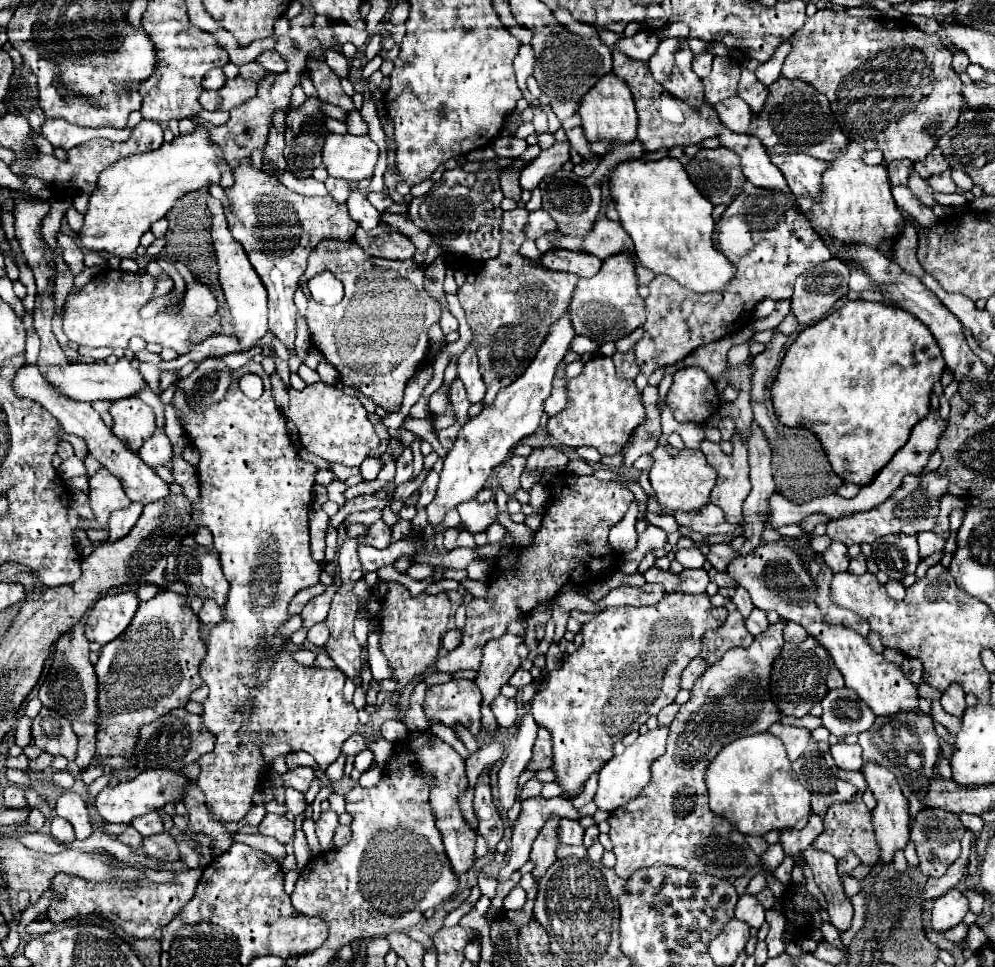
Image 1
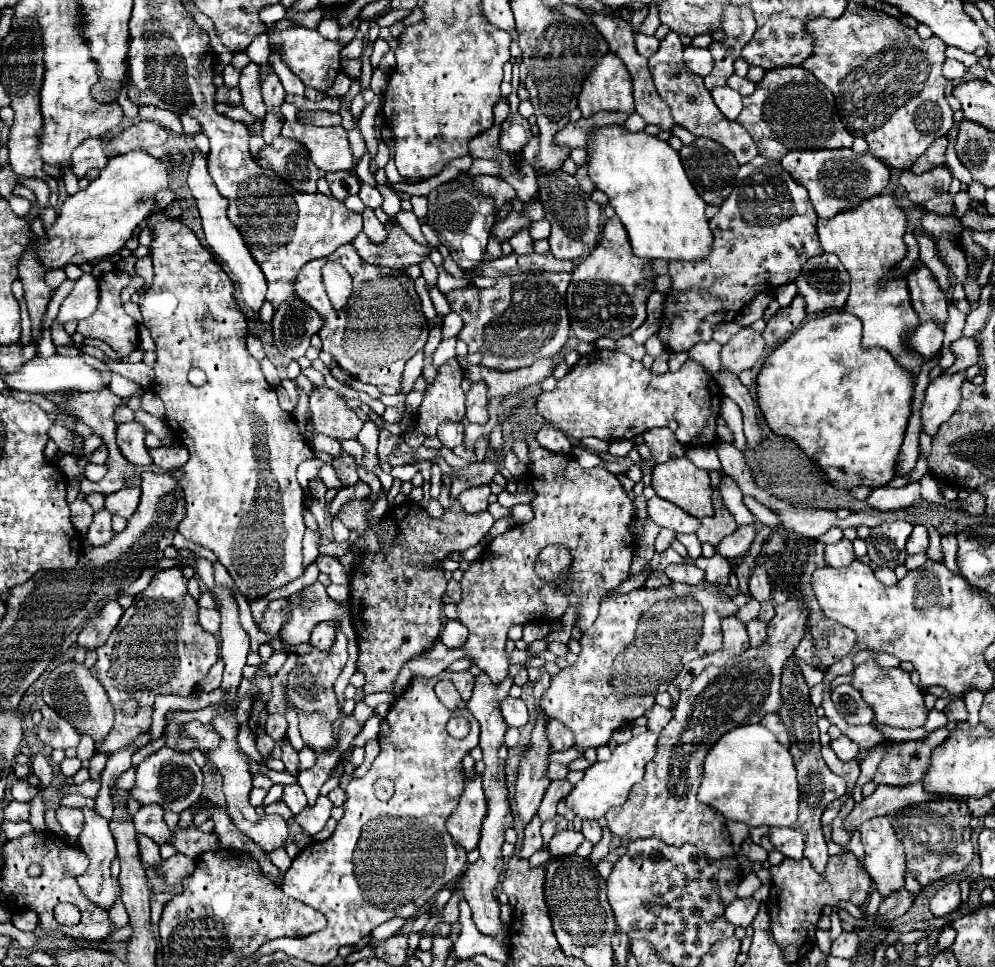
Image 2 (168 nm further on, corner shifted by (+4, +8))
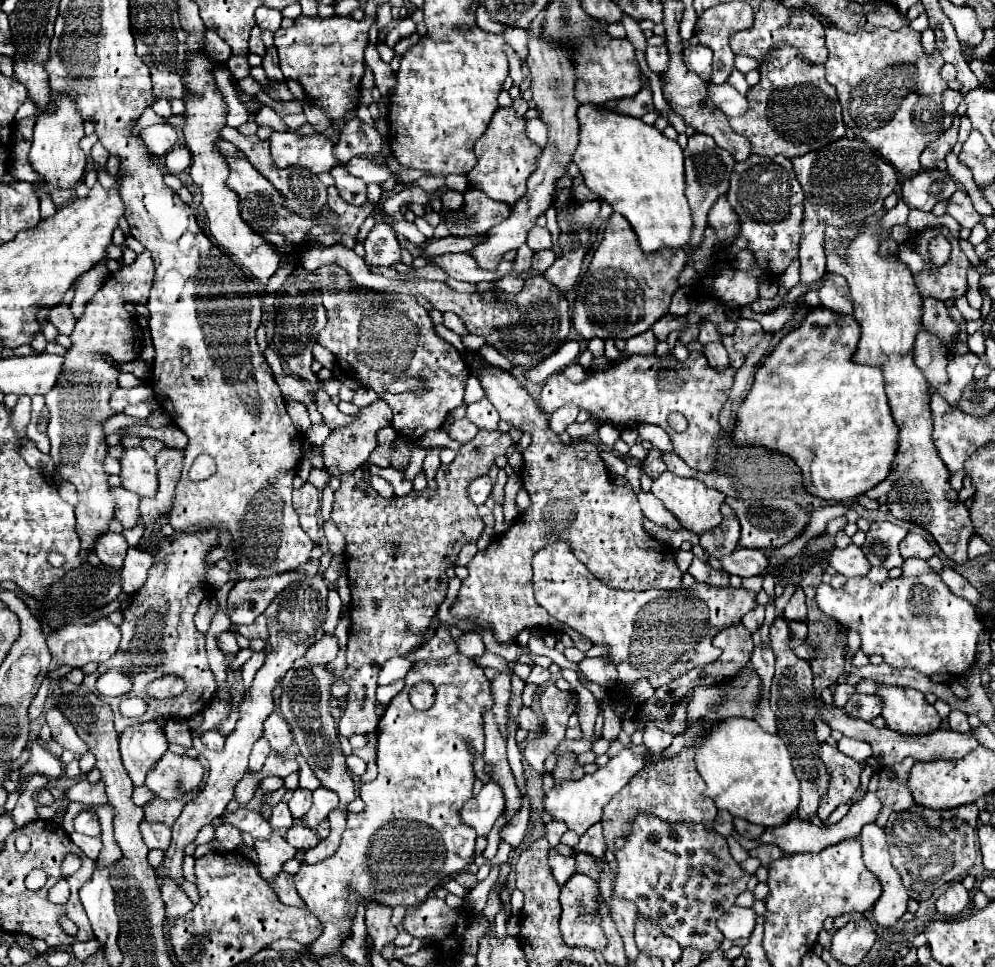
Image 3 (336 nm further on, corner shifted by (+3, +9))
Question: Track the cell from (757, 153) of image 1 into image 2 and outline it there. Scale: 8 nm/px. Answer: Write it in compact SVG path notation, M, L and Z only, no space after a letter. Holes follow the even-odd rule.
M668 32L666 38L660 40L658 52L648 60L658 94L672 108L674 122L684 126L686 130L690 130L696 136L704 136L704 138L712 138L712 140L720 142L734 154L738 164L748 164L750 160L754 160L760 154L758 146L754 144L754 140L750 138L750 134L746 132L746 128L742 124L730 122L726 116L722 116L722 112L716 108L716 104L710 96L710 90L706 90L702 78L694 76L694 72L690 72L690 68L686 68L686 64L682 60L682 50L684 50L684 46L680 42L680 36L676 32Z

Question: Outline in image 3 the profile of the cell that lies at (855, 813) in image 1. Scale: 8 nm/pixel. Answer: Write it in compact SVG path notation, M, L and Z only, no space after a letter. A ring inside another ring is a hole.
M827 743L821 745L821 761L825 763L827 773L831 775L829 789L821 797L817 813L819 819L825 821L839 805L851 803L851 797L859 787L861 765L855 759L843 755L839 749L829 747Z

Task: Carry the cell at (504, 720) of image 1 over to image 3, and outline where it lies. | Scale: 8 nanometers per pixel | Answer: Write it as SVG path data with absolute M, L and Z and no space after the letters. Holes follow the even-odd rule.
M521 707L517 721L519 721L519 727L521 727L521 729L533 731L533 733L543 733L543 723L541 723L541 719L539 719L529 707Z

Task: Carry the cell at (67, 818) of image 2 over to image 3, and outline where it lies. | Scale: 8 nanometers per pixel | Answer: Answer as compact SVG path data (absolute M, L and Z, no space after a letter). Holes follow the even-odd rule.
M85 809L75 817L75 831L89 835L89 837L101 837L101 825L99 825L99 817L93 809Z

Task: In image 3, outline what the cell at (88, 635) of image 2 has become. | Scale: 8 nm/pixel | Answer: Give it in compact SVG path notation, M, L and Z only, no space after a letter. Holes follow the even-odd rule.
M99 619L93 625L65 625L53 631L47 647L55 665L83 667L89 661L107 661L117 651L119 639L119 627L109 619Z

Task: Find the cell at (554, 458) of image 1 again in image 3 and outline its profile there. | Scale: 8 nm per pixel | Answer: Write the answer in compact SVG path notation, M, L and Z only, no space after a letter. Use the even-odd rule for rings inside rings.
M573 403L559 407L559 411L555 411L555 413L551 415L551 419L549 419L551 429L553 429L557 435L563 433L563 431L567 429L567 425L571 425L571 423L577 419L577 415L579 415L579 407L575 407Z

